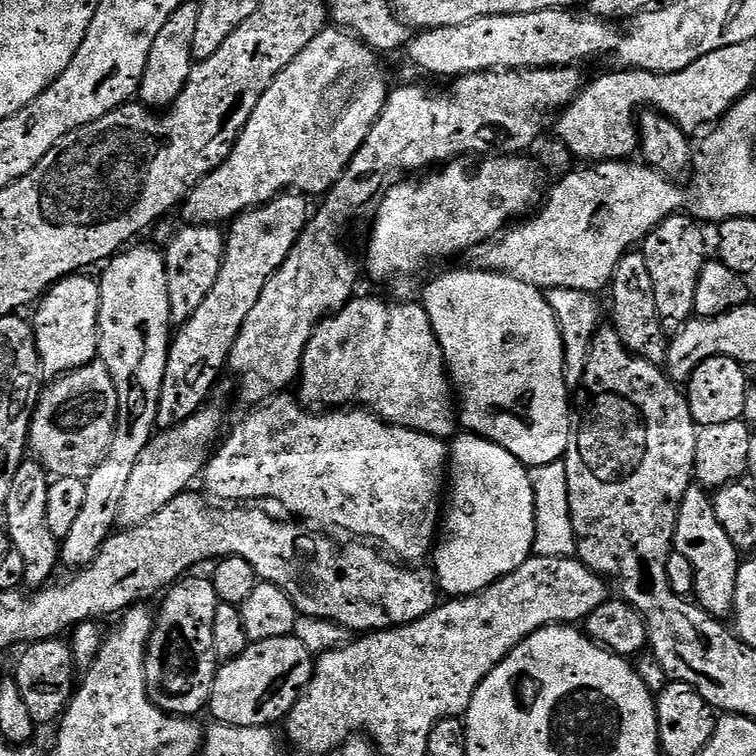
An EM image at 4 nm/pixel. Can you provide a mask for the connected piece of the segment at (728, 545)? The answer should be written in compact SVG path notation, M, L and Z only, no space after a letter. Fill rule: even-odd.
M699 486L686 490L680 503L672 543L674 551L690 558L690 566L694 566L695 603L705 608L712 616L728 618L732 616L734 590L738 582L738 570L742 563L742 556L734 546L734 542L730 542L722 522L718 522L718 514L714 514L712 501L713 497Z

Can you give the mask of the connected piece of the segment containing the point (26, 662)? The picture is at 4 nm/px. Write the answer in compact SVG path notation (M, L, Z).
M64 638L37 640L29 643L21 652L24 653L16 664L14 678L18 682L22 699L30 710L30 718L34 718L38 726L52 723L55 725L63 717L64 709L74 695L74 681L78 676L76 662L72 658L71 643Z

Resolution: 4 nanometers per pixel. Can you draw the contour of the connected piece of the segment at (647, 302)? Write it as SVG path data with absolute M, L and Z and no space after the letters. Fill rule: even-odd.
M633 250L625 254L624 259L614 270L610 293L612 292L611 327L615 328L622 346L635 356L641 356L651 364L664 366L668 363L669 333L664 331L658 318L658 305L654 298L654 281L650 279L650 269L646 267L643 251Z

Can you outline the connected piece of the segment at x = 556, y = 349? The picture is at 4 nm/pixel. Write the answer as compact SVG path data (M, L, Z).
M448 272L424 288L422 303L442 346L465 433L481 436L514 454L529 469L563 461L572 433L573 405L564 377L564 343L547 295L501 272Z

